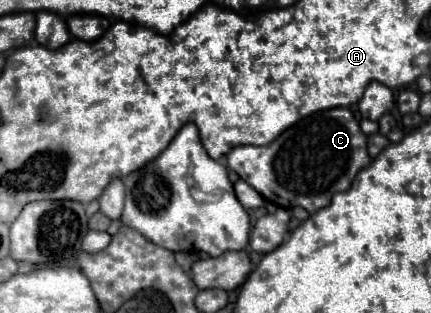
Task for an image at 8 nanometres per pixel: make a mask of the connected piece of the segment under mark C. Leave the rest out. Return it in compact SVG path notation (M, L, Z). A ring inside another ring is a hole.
M331 108L323 112L315 112L291 128L287 128L277 140L273 140L267 146L235 146L227 154L227 168L239 174L251 188L255 188L267 202L273 202L281 208L295 208L301 206L309 214L325 208L333 194L343 192L349 188L357 172L365 166L369 166L371 158L367 154L367 136L361 132L359 122L353 118L349 108Z

